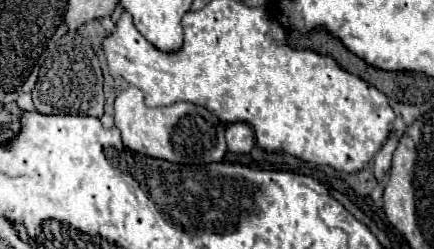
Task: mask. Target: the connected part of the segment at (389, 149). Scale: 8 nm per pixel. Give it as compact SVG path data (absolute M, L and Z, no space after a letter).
M391 131L391 133L389 133L389 139L387 139L385 145L383 145L383 149L381 149L379 155L375 157L375 161L373 161L373 171L375 171L375 177L377 177L377 179L383 177L383 171L385 171L385 169L389 169L393 151L395 151L395 147L397 147L397 141L399 141L397 131Z

